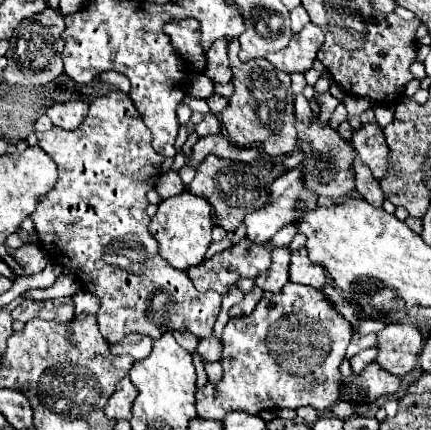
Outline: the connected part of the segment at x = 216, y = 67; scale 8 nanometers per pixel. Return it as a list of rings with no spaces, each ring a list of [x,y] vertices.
[[[219,38],[205,56],[207,56],[207,72],[205,74],[213,82],[221,82],[221,84],[231,82],[233,72],[231,72],[229,58],[227,58],[227,38]]]

